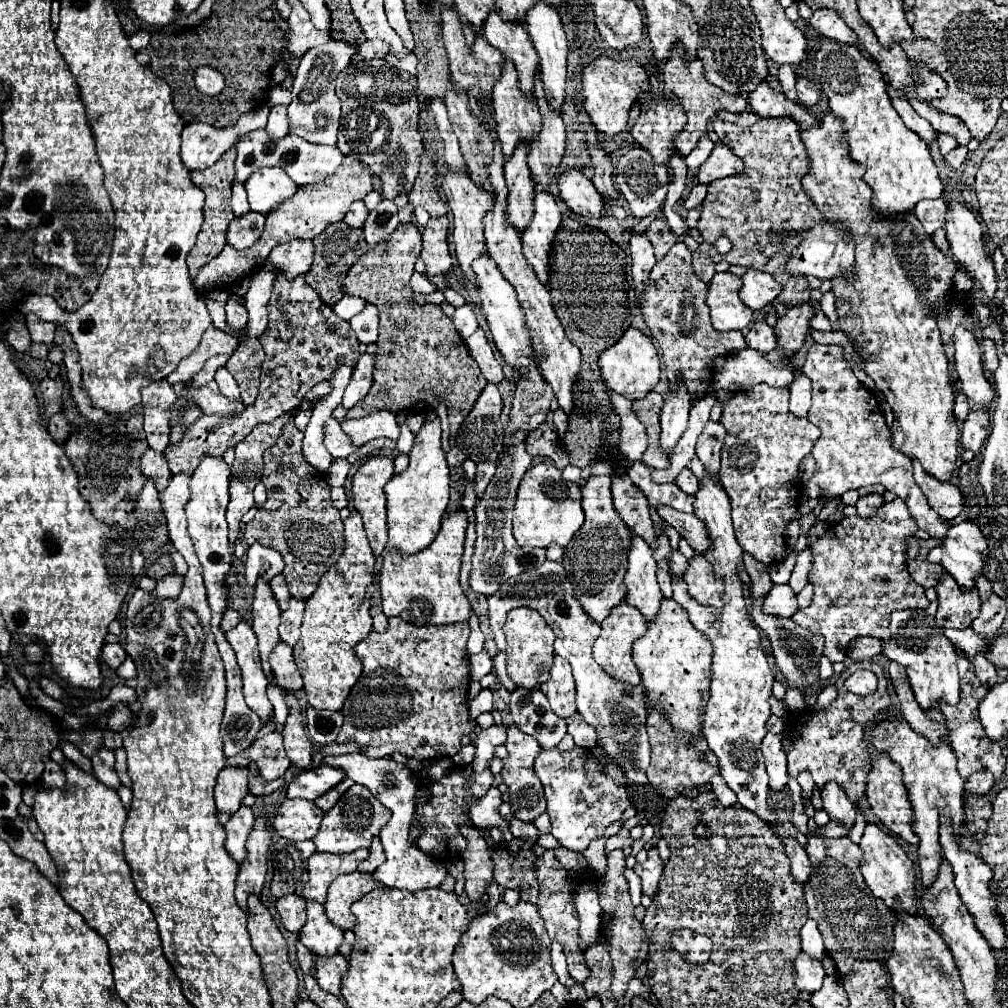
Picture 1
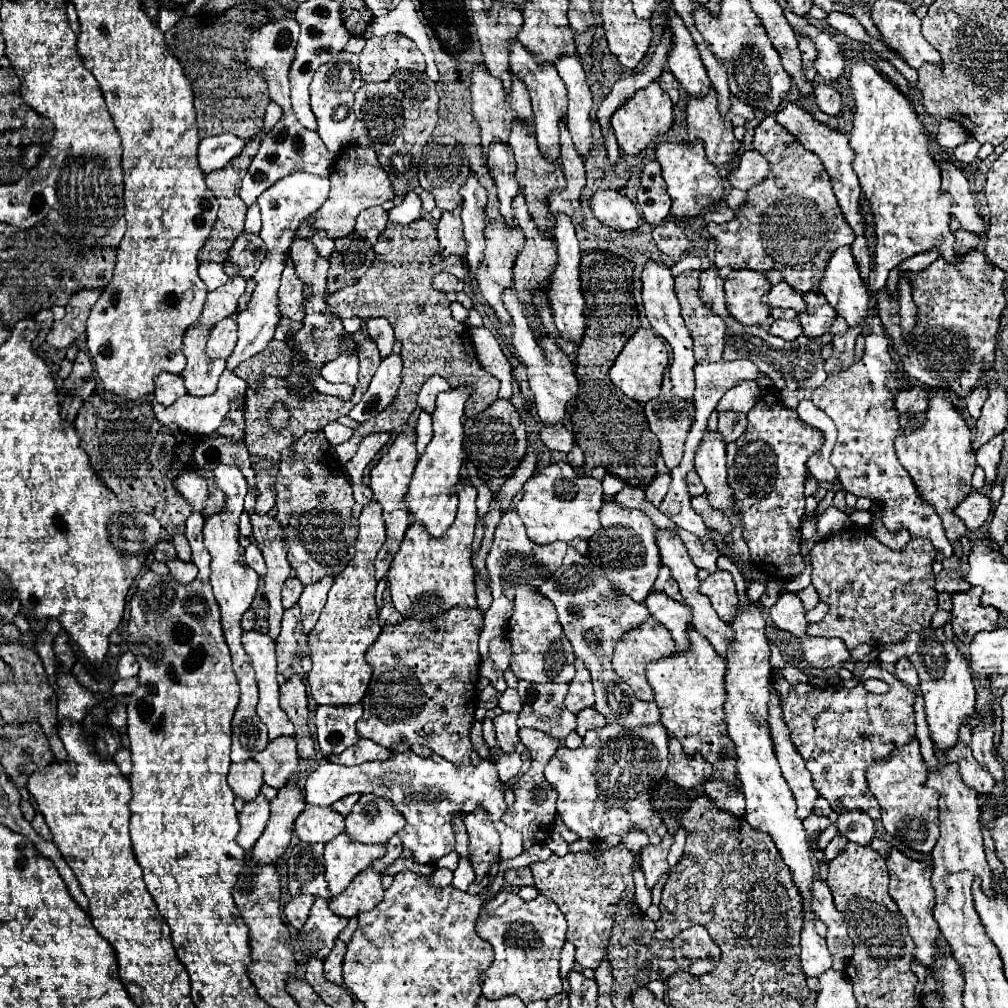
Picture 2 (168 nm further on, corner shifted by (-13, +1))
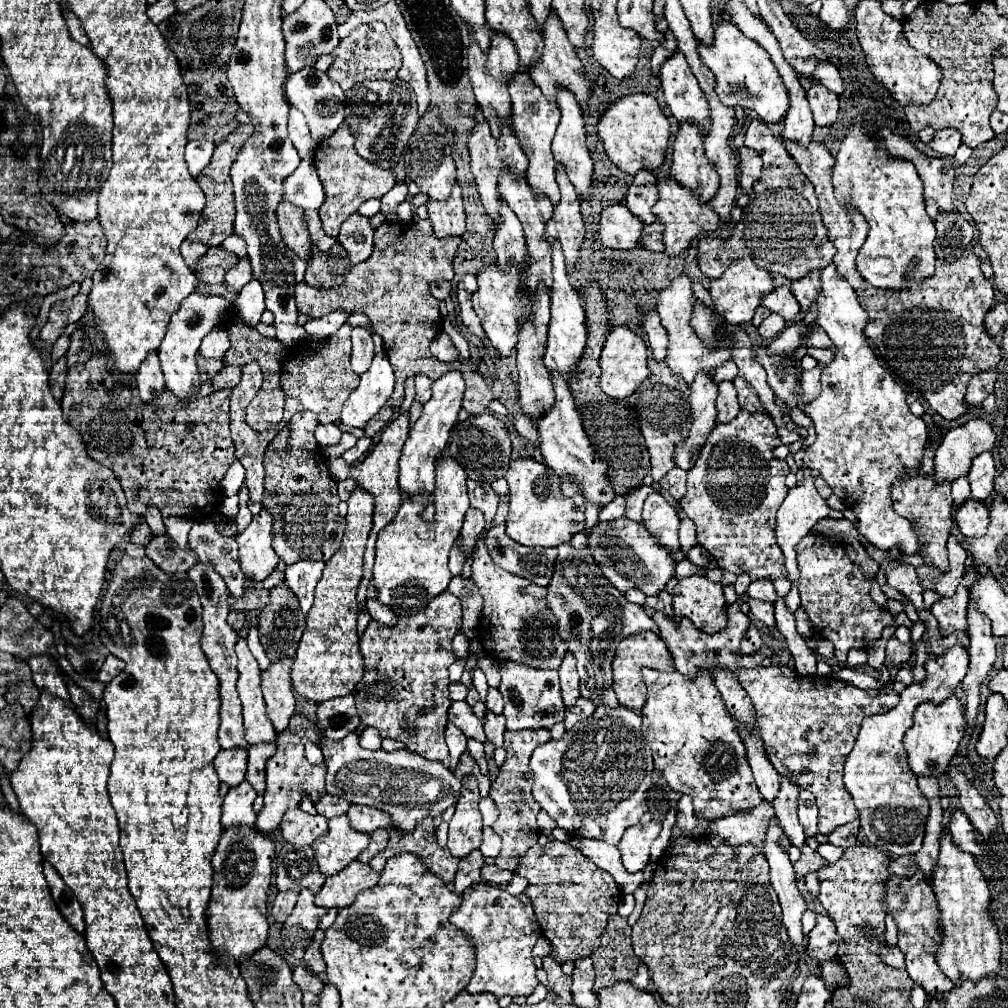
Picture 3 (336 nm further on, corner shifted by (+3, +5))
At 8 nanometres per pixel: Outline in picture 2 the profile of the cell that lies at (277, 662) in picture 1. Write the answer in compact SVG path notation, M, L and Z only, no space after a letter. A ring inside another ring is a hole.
M298 604L284 610L282 632L276 638L276 656L278 672L284 674L284 678L290 678L294 674L306 678L306 674L310 672L308 634L304 632Z

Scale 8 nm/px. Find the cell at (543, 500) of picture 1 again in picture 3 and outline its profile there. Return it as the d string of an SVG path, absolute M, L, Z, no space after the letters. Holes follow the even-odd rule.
M518 458L512 460L506 472L506 480L508 480L508 488L510 488L510 512L506 518L506 528L508 528L508 536L524 546L556 546L560 540L568 542L572 538L572 534L582 532L584 528L584 496L576 494L572 498L566 498L560 490L562 480L560 476L556 476L546 464L536 462L532 458Z

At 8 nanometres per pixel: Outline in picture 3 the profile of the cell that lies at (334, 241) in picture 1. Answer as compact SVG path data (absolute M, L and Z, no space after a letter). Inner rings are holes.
M336 242L328 252L314 250L312 262L306 270L306 282L316 288L338 286L346 280L350 268L352 264L348 260L348 254L344 248L340 248L340 242Z

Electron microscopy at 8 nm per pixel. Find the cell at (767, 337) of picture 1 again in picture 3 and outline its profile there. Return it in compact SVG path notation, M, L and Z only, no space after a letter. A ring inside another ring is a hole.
M770 314L758 328L760 336L766 338L766 340L774 340L778 334L782 334L782 330L786 328L786 320L782 316L776 316L776 314Z

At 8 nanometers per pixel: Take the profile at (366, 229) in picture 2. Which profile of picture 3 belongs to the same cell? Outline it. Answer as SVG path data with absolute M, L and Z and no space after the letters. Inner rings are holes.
M354 212L352 216L348 216L348 220L344 220L340 228L338 240L346 248L352 264L366 260L372 252L372 240L374 240L370 218L360 212Z

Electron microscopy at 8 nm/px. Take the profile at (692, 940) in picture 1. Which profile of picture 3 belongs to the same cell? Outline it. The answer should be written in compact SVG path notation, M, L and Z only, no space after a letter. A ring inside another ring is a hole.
M618 914L608 918L606 930L600 936L600 946L592 950L590 958L596 972L596 992L610 986L610 976L622 976L622 980L628 980L626 976L636 976L642 960L632 952L630 926L626 918Z

